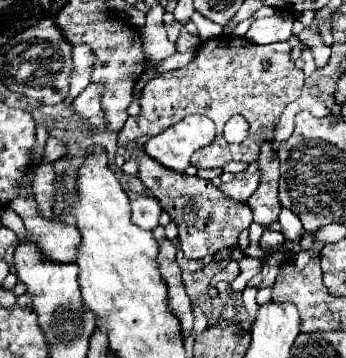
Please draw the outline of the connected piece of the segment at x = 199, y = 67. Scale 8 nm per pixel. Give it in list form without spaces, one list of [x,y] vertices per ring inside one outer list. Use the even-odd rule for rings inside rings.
[[[221,35],[215,39],[203,41],[195,57],[187,67],[167,71],[165,75],[149,81],[141,91],[139,105],[141,113],[137,115],[139,131],[147,137],[159,133],[159,129],[167,129],[175,121],[201,113],[209,117],[217,125],[217,139],[191,156],[191,165],[197,169],[223,167],[227,161],[257,161],[259,141],[271,141],[273,129],[279,121],[281,111],[299,97],[303,87],[303,71],[295,67],[289,57],[289,43],[273,43],[273,45],[257,45],[247,41],[245,37],[229,37]],[[269,61],[271,67],[263,69],[263,63]],[[235,113],[243,115],[249,121],[249,135],[239,145],[229,145],[221,137],[223,125]]]

